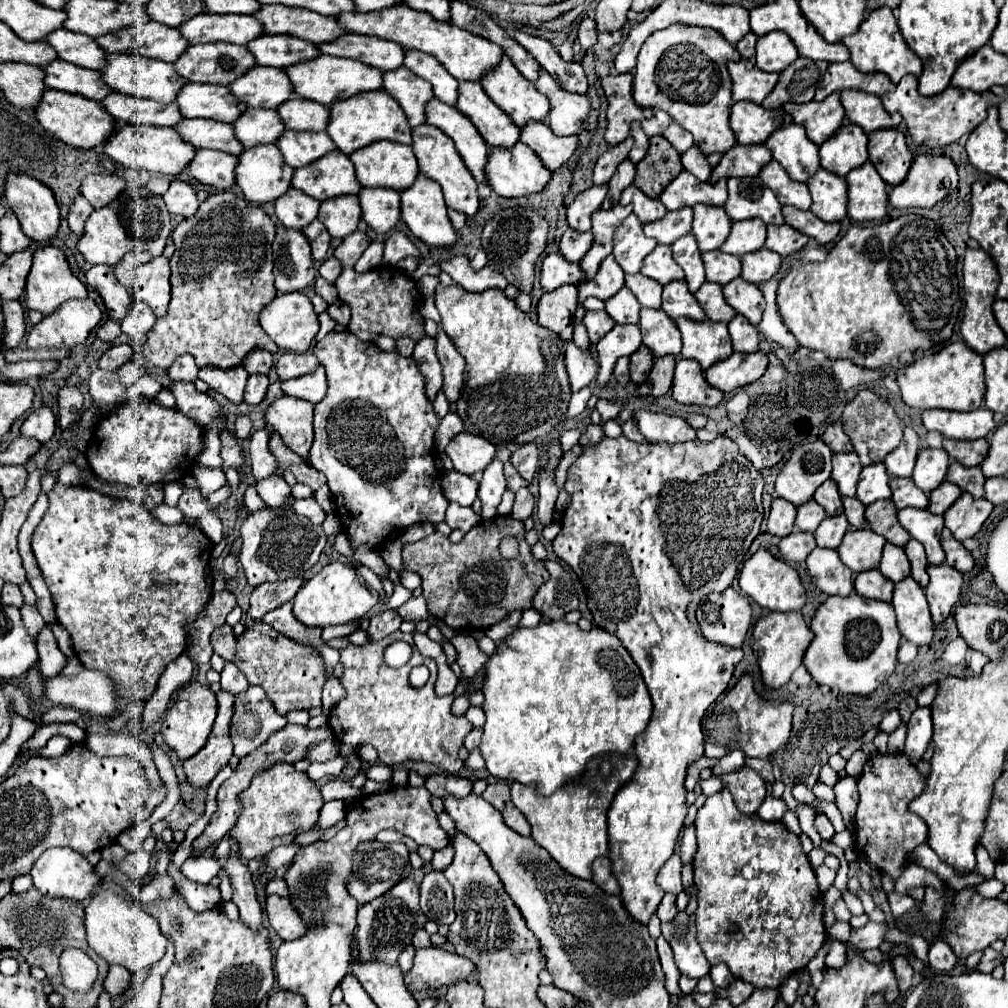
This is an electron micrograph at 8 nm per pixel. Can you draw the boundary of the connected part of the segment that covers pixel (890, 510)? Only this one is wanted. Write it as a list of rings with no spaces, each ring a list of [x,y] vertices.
[[[890,499],[874,501],[872,505],[866,507],[866,521],[874,533],[886,537],[886,541],[890,541],[898,547],[904,547],[910,539],[910,533],[906,529],[902,529],[896,513],[898,511]]]

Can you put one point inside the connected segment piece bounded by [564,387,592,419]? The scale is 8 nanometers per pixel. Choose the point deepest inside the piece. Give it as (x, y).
(577, 405)

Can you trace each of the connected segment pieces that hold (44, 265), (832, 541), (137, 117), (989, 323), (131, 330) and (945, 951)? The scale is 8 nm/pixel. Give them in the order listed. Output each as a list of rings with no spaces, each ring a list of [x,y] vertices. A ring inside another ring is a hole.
[[[42,245],[34,251],[32,271],[28,273],[28,285],[26,285],[26,305],[30,309],[36,309],[36,311],[42,311],[44,315],[50,315],[64,301],[82,299],[86,295],[88,295],[88,291],[84,287],[84,283],[72,275],[68,261],[66,261],[66,255],[60,249],[52,247],[52,245]]]
[[[836,515],[836,517],[826,517],[820,523],[820,527],[814,531],[814,537],[818,547],[836,549],[842,543],[842,537],[846,531],[848,531],[846,515]]]
[[[112,93],[108,95],[102,105],[116,121],[126,123],[144,123],[144,125],[158,125],[158,127],[174,127],[184,115],[178,111],[178,103],[158,103],[152,99],[138,99],[134,95]]]
[[[968,249],[964,255],[964,301],[966,301],[966,307],[964,307],[964,319],[960,325],[960,333],[962,333],[964,343],[980,355],[1006,345],[1006,335],[1000,329],[1000,325],[996,323],[996,317],[992,313],[992,303],[996,299],[998,285],[1000,285],[1000,275],[998,275],[996,265],[990,259],[990,255],[986,255],[986,251],[982,251],[982,249]]]
[[[134,299],[122,321],[122,331],[130,339],[138,339],[146,335],[154,327],[154,323],[156,323],[156,315],[150,311],[150,307],[146,307],[146,303],[142,303],[140,299]]]
[[[936,939],[936,941],[930,945],[928,961],[930,961],[930,965],[932,965],[936,971],[940,971],[940,973],[950,973],[950,971],[956,967],[956,955],[954,955],[954,951],[950,949],[950,945],[944,943],[942,939]]]

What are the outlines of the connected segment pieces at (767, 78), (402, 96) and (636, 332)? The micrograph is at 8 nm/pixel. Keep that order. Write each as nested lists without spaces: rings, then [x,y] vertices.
[[[754,57],[740,59],[738,63],[730,61],[728,71],[732,77],[732,99],[734,101],[752,101],[760,105],[778,81],[778,73],[760,71],[756,67]]]
[[[400,67],[384,73],[384,91],[400,103],[412,127],[426,123],[426,103],[434,97],[428,81],[420,79],[410,69]]]
[[[616,325],[606,337],[602,337],[596,345],[600,371],[596,377],[596,385],[604,389],[610,381],[614,363],[620,357],[630,357],[642,345],[642,335],[638,325]]]

